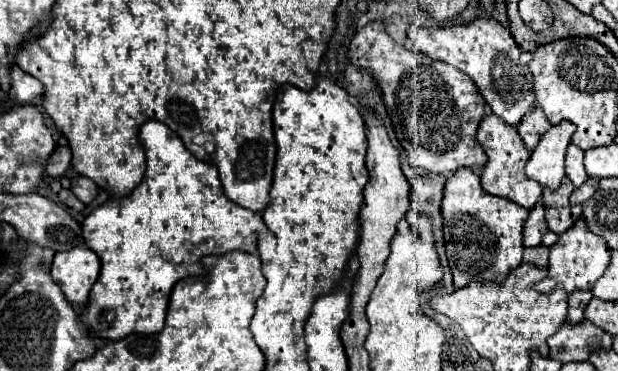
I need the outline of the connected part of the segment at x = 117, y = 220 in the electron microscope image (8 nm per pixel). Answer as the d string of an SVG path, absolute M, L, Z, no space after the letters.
M147 121L141 127L139 139L147 155L143 181L131 191L131 195L123 199L109 199L105 205L97 207L81 225L87 247L101 259L101 273L79 319L95 337L111 341L119 341L131 333L159 333L165 323L169 293L179 279L197 275L197 269L201 273L201 259L205 255L221 255L227 251L257 253L258 235L267 231L261 215L235 205L223 195L217 167L195 159L165 123Z

